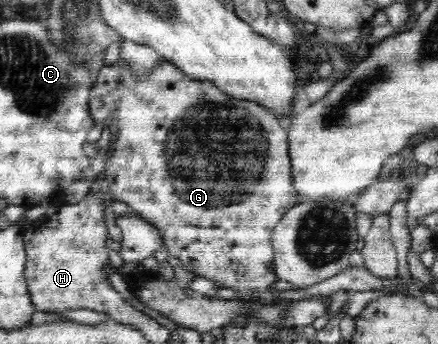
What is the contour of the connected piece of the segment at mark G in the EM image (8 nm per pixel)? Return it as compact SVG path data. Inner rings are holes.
M122 60L116 64L104 66L100 71L97 81L92 85L89 93L89 111L94 117L94 124L98 125L102 119L106 119L107 122L113 122L117 126L116 148L109 153L111 160L106 163L104 172L106 182L110 186L110 194L115 200L128 204L133 215L140 216L160 230L164 249L168 251L169 255L178 257L186 270L214 281L221 289L230 288L238 291L240 297L235 299L238 302L280 304L282 310L285 310L287 305L293 302L280 301L275 298L280 291L276 291L274 288L274 283L278 281L278 278L276 278L273 266L274 250L271 240L273 227L291 207L298 203L292 181L287 126L281 123L276 114L259 103L238 99L220 91L214 82L191 79L171 62L161 61L148 78L138 78Z

